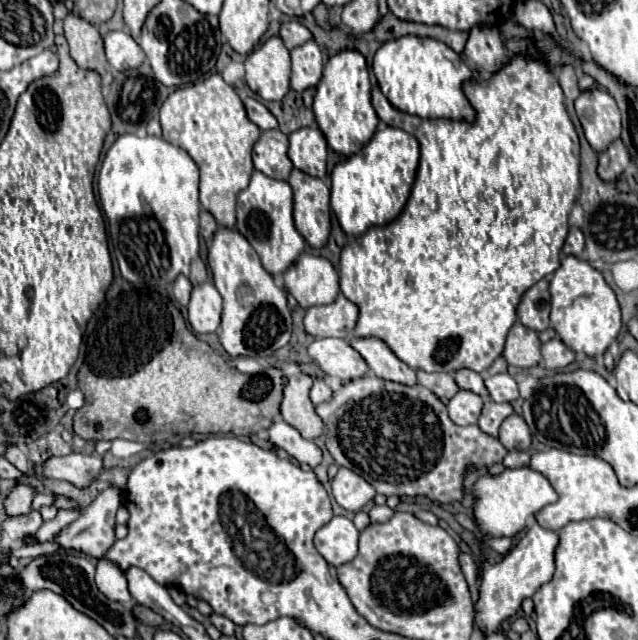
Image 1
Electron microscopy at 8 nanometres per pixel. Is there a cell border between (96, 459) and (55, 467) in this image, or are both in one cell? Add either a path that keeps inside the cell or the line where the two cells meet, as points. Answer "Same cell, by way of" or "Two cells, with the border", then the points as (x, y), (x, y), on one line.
Same cell, by way of (77, 473)

